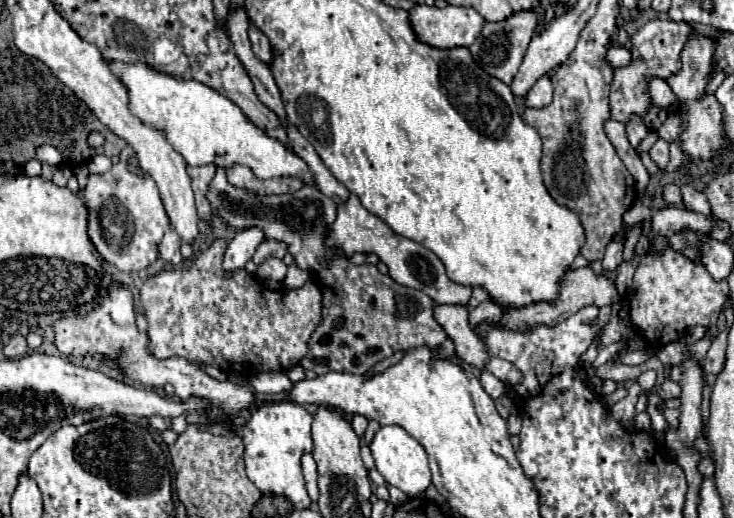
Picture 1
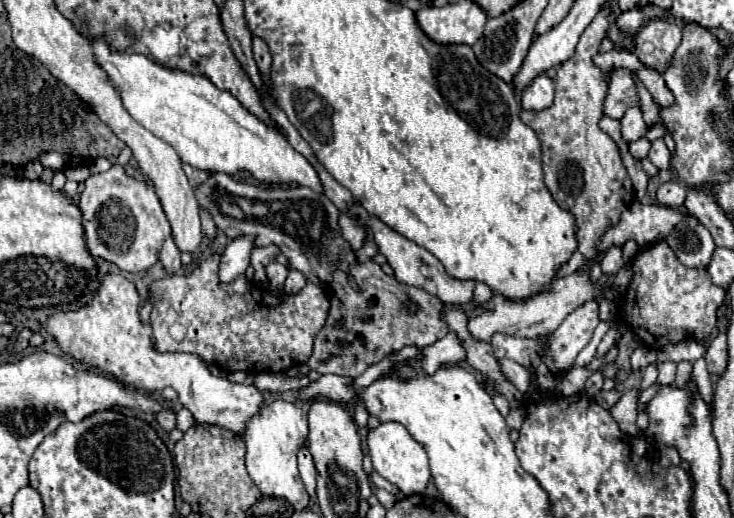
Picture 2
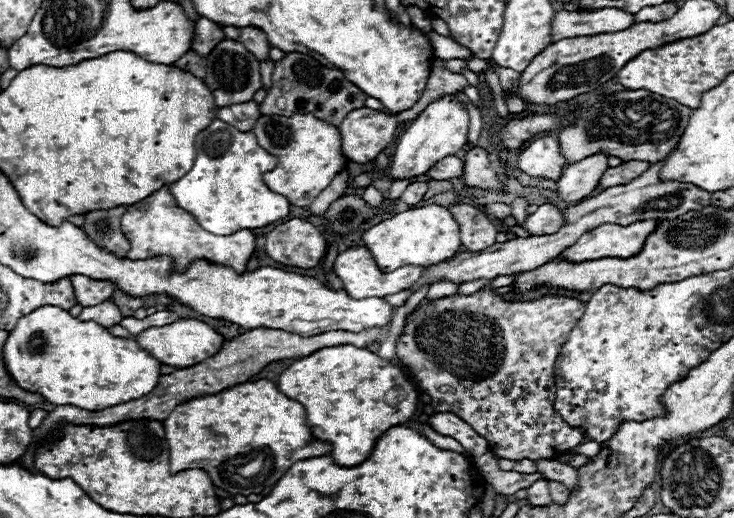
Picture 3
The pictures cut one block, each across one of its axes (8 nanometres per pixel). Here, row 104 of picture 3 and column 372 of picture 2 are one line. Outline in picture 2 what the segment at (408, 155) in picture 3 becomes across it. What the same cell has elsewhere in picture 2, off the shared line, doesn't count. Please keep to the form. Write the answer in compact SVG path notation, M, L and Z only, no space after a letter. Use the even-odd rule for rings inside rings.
M380 422L378 428L368 430L368 454L372 458L374 470L384 476L388 482L400 488L404 496L422 494L430 480L430 466L426 450L408 434L408 430L400 422Z

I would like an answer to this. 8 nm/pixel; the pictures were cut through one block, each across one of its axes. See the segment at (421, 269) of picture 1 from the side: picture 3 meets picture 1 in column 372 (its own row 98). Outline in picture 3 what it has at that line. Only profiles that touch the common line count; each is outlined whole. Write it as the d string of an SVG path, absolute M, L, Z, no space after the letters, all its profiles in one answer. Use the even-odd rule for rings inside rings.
M222 40L208 56L206 56L206 78L204 82L214 94L216 106L232 106L232 104L244 104L254 98L254 94L262 86L260 76L260 62L250 54L240 42L236 40Z

